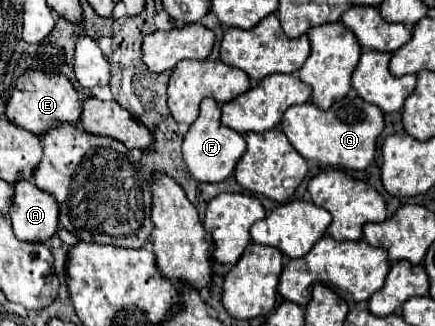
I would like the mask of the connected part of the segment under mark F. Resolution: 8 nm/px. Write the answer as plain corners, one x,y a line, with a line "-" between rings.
204,98
204,102
200,104
200,116
190,126
188,134
184,136
184,144
182,144
184,162
190,174
200,182
222,182
234,172
244,150
246,150
244,136
230,130
228,126
222,126
218,102
212,98

